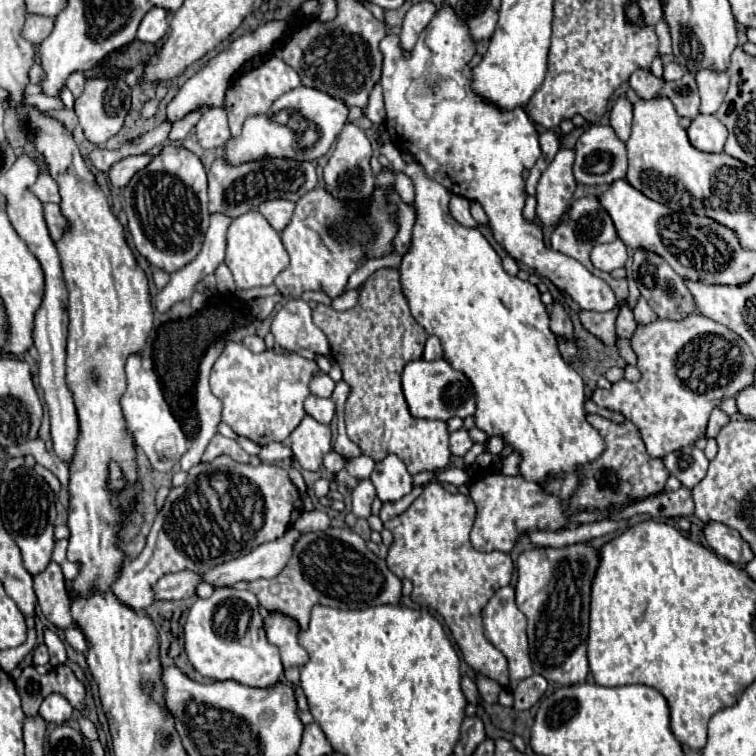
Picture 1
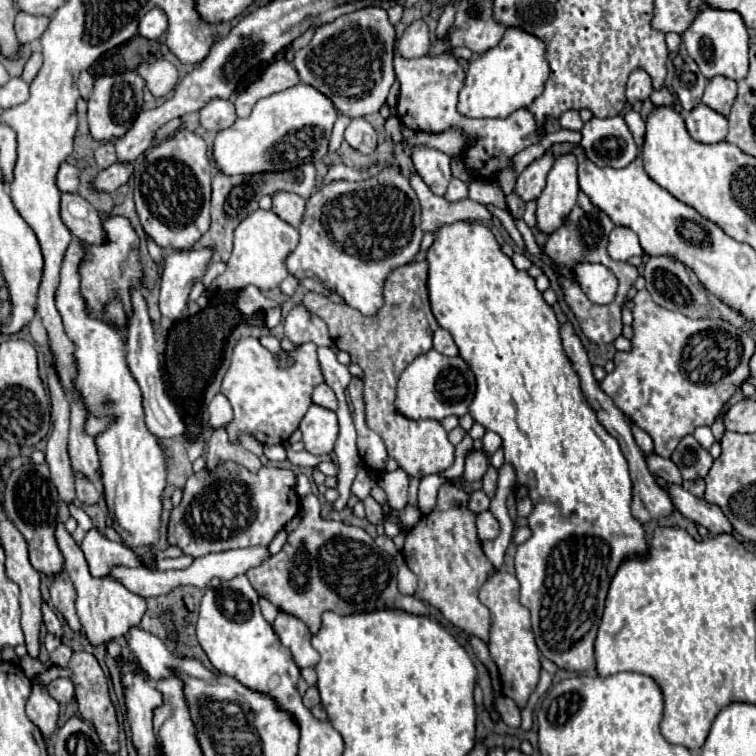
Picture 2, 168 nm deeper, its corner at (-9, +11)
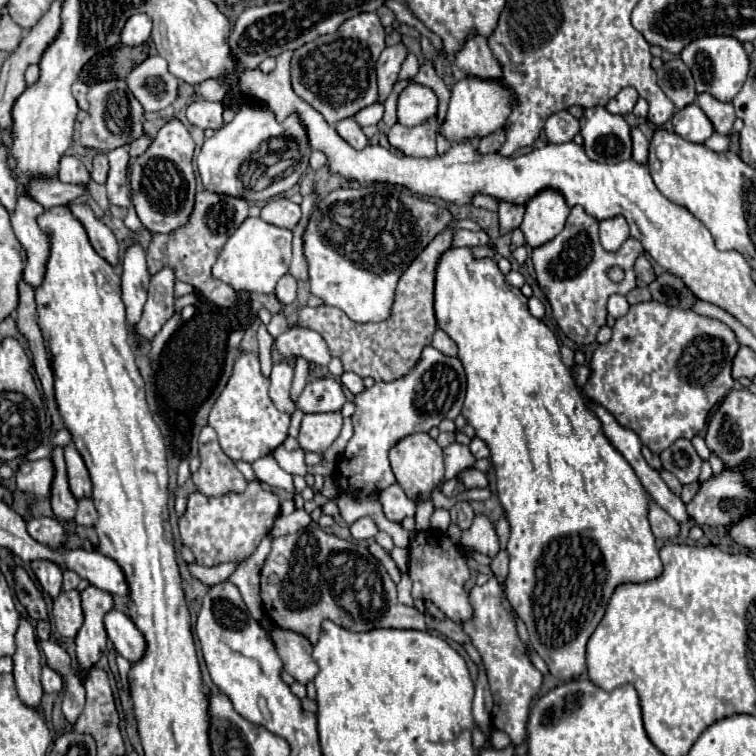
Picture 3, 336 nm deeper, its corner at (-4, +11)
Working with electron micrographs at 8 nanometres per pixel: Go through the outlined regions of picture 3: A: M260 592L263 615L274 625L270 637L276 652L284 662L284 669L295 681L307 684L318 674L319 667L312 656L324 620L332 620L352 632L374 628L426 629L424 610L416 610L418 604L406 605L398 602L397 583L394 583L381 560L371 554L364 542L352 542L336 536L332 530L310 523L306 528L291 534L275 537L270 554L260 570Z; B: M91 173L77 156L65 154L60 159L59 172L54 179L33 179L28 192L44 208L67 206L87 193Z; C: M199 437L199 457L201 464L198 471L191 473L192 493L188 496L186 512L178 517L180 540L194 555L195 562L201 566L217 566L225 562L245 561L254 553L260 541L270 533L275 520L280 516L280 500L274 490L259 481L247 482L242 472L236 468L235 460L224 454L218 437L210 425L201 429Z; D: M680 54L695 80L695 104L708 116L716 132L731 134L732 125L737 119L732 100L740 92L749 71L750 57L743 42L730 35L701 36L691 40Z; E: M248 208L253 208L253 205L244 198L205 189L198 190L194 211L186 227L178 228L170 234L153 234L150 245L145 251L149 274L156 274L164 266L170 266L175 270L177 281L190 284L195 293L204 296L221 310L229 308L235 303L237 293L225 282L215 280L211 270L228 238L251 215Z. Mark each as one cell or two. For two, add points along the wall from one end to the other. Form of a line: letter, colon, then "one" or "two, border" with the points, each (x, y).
A: two, border (274, 625), (297, 631), (313, 644)
B: two, border (57, 176), (65, 183), (86, 183)
C: two, border (248, 482), (240, 492), (230, 491), (218, 495), (204, 494), (197, 488), (193, 488)
D: two, border (697, 94), (702, 91), (708, 91), (719, 100), (731, 101)
E: one

